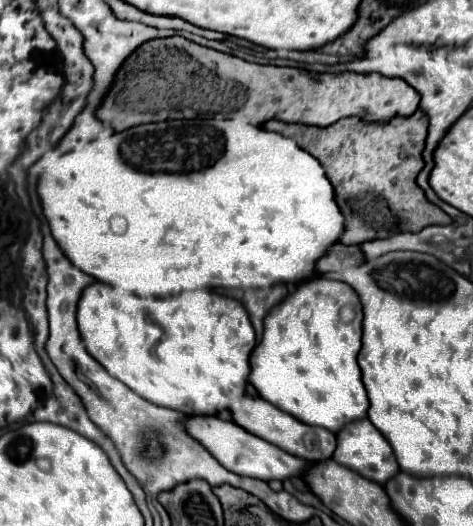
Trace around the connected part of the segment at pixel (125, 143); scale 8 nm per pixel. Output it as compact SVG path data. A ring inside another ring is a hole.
M165 120L143 126L133 126L125 132L115 132L107 138L97 138L87 144L79 144L59 156L37 180L37 196L41 200L43 216L49 222L51 236L55 238L61 252L75 262L79 270L91 274L95 280L113 286L115 294L133 294L139 298L177 296L179 292L207 290L213 292L217 286L223 288L267 288L279 282L303 282L311 278L315 260L339 240L343 234L343 214L333 200L333 186L325 178L321 164L305 150L301 150L291 138L277 132L269 132L239 120Z

